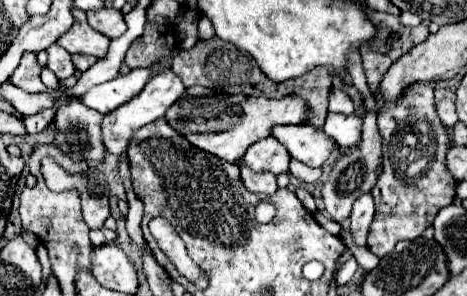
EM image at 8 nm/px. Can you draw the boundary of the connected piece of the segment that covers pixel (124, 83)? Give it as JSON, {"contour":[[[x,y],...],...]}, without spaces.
{"contour":[[[153,66],[131,70],[129,74],[119,74],[111,82],[93,86],[87,94],[81,96],[81,100],[89,108],[95,108],[97,112],[107,114],[113,108],[121,106],[125,100],[131,100],[135,94],[139,94],[151,76],[153,76]]]}

